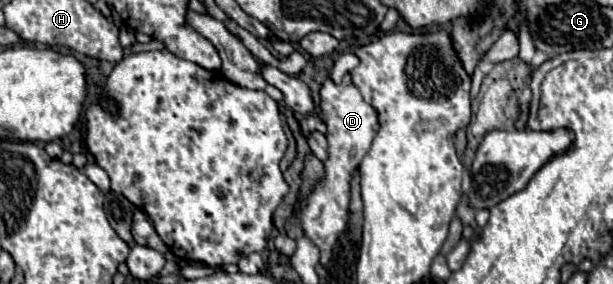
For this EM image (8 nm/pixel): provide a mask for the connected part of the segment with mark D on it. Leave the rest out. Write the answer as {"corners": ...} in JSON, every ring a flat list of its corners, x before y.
{"corners":[[343,75,343,81,335,85,331,79,321,87,321,109,327,125,327,141,329,141,329,159,325,161,325,179,317,183,313,195,301,203,301,227,305,235,321,249,321,263,327,265,331,259,331,249,337,237,347,227,349,217,349,181,355,167,367,155,373,137,377,135,377,113,373,107,365,103,359,89,349,81,349,75]]}

